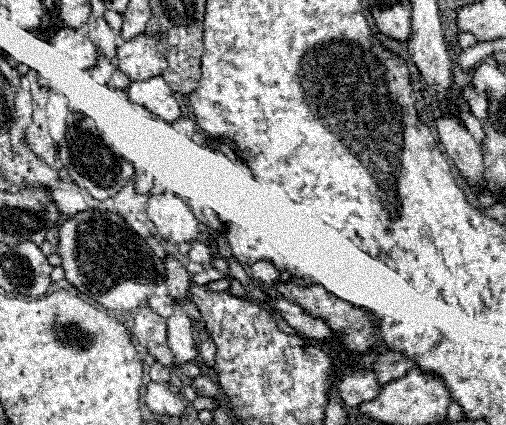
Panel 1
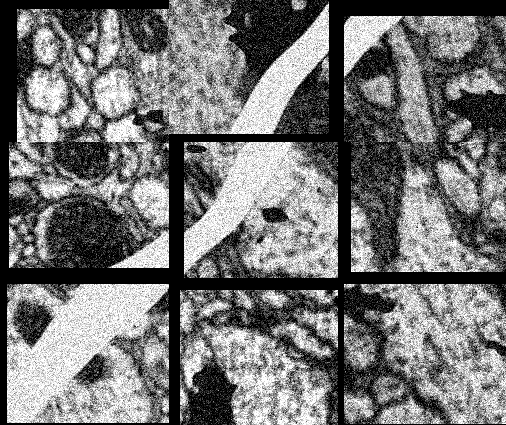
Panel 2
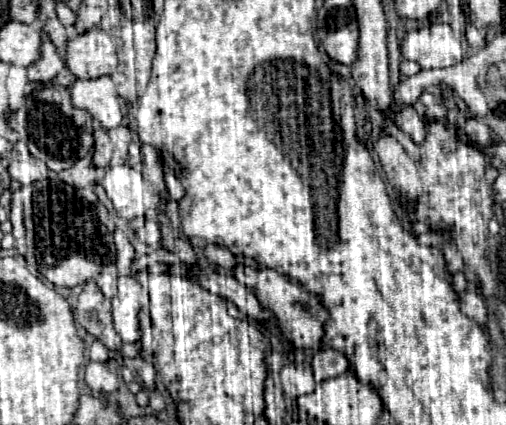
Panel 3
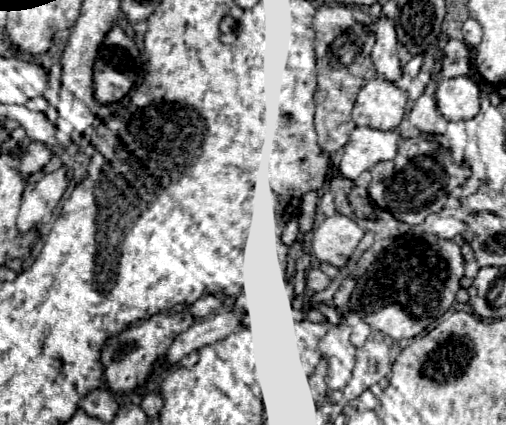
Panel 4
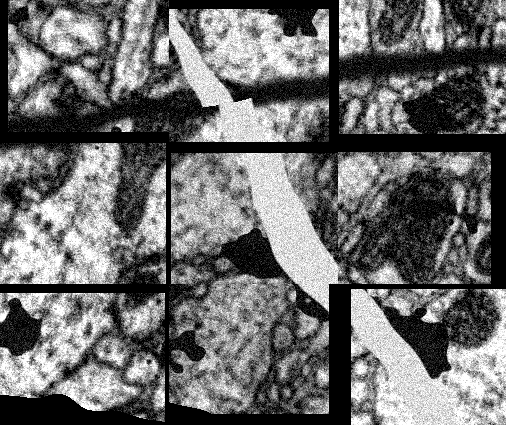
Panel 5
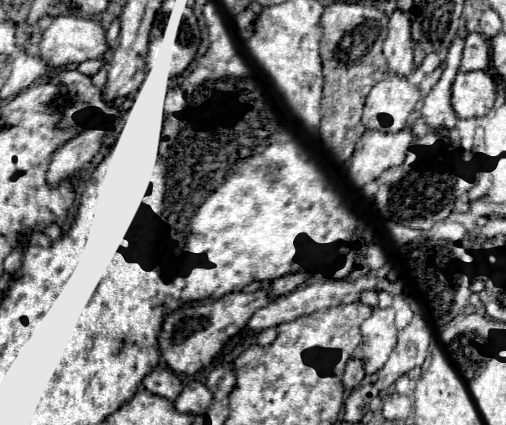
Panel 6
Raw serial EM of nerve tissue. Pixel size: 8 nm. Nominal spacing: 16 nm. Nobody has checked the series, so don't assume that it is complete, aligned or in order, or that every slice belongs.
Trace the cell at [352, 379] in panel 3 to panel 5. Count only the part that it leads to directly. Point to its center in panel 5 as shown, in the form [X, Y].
[92, 391]

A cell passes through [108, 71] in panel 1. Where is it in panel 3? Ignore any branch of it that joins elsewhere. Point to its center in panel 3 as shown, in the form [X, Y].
[49, 65]

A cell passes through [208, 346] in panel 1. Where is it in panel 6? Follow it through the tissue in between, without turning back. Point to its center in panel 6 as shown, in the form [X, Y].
[352, 375]

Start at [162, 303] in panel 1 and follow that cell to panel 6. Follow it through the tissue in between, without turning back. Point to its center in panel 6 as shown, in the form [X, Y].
[403, 318]

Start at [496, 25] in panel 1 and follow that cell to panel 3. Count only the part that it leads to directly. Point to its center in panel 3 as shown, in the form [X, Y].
[435, 47]

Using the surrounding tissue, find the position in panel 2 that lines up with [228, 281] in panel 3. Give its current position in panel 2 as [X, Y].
[287, 324]

